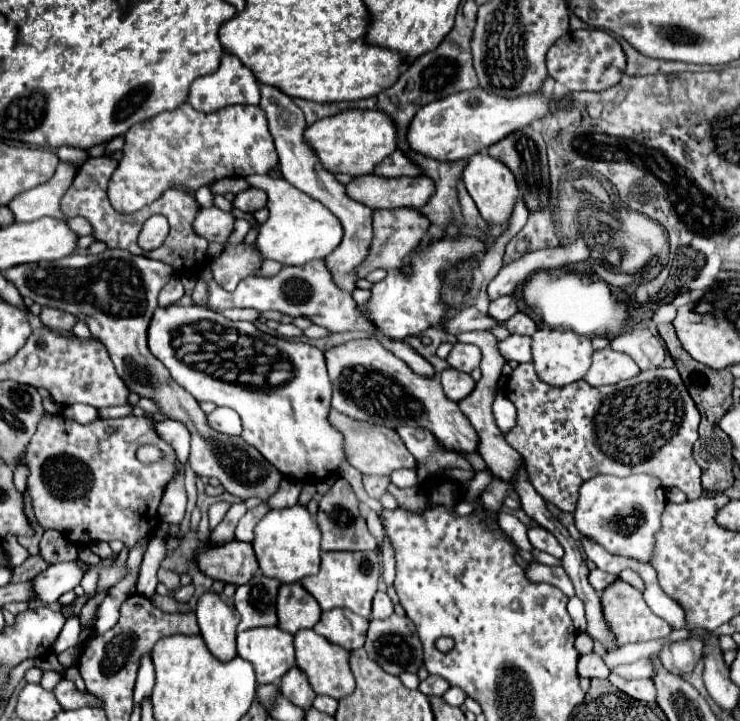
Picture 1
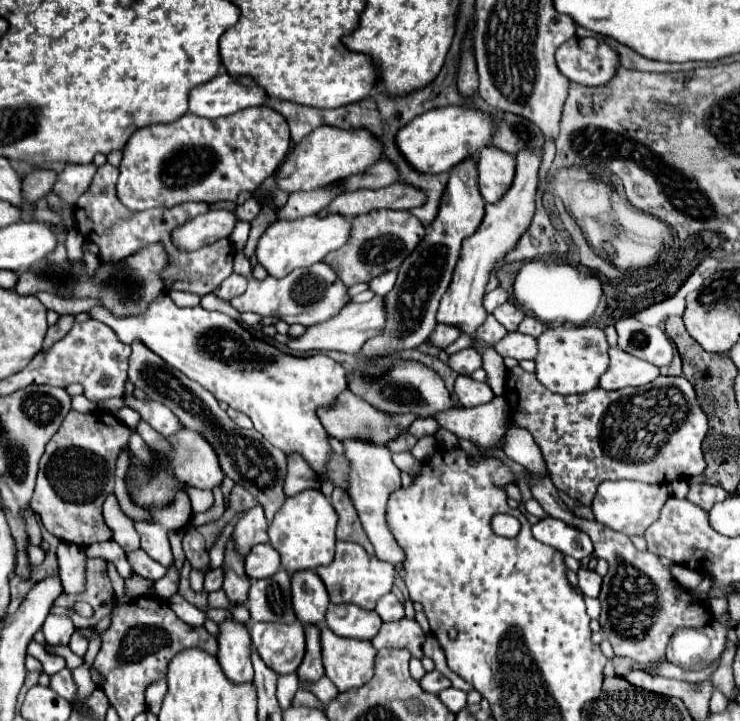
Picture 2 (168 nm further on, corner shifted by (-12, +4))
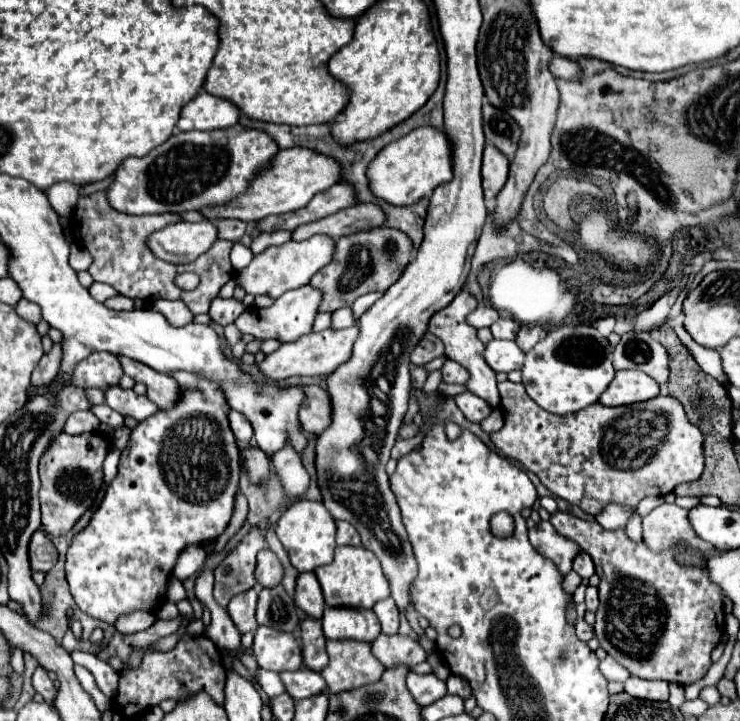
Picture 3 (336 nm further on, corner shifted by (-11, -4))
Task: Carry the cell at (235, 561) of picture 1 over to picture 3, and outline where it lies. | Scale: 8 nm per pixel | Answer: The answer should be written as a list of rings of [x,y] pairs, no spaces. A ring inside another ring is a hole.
[[[263,549],[257,555],[257,569],[255,577],[261,587],[275,587],[283,579],[283,567],[279,557],[271,549]]]

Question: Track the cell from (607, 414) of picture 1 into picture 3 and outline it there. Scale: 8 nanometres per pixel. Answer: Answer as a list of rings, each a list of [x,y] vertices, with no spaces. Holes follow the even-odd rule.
[[[503,381],[499,383],[499,393],[505,423],[499,431],[491,433],[495,447],[499,447],[507,457],[519,461],[525,469],[533,471],[555,497],[581,507],[587,515],[595,517],[609,503],[635,509],[643,497],[663,497],[673,493],[679,483],[697,481],[703,473],[703,435],[695,425],[687,423],[683,405],[679,405],[679,401],[669,395],[659,395],[639,405],[615,409],[607,409],[605,405],[595,403],[591,409],[583,409],[583,413],[575,413],[571,417],[555,417],[545,409],[539,409],[539,405],[527,397],[521,383]]]

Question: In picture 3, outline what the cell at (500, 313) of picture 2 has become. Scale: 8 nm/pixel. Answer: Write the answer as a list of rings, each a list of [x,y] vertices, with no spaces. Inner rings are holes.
[[[499,319],[491,325],[491,333],[493,333],[495,339],[515,339],[519,327],[521,325],[513,319]]]

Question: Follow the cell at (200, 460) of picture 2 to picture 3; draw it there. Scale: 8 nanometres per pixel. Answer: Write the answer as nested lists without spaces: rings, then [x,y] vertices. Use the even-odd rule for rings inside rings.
[[[199,377],[195,389],[181,387],[179,401],[171,409],[159,409],[155,415],[151,415],[147,421],[141,421],[131,431],[129,445],[121,453],[119,471],[117,471],[115,479],[107,485],[101,505],[93,513],[89,525],[71,539],[71,545],[67,549],[65,571],[67,571],[67,583],[71,585],[71,595],[73,595],[75,603],[77,603],[77,607],[83,613],[87,613],[87,615],[91,615],[91,617],[95,617],[99,621],[105,621],[109,625],[115,625],[119,615],[127,615],[127,613],[133,613],[133,611],[157,611],[161,607],[161,603],[165,601],[169,577],[171,577],[171,571],[173,571],[173,567],[177,563],[179,553],[189,545],[205,545],[205,543],[217,539],[225,531],[225,527],[229,525],[229,519],[231,519],[233,507],[235,507],[235,495],[237,495],[237,489],[239,489],[239,477],[241,477],[241,451],[239,451],[237,439],[235,439],[235,435],[233,435],[233,431],[229,427],[227,399],[225,399],[223,389],[221,389],[221,385],[217,381]]]

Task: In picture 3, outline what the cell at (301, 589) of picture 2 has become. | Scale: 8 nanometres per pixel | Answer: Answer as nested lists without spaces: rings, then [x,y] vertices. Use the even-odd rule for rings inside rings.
[[[301,573],[297,577],[297,589],[295,589],[295,605],[299,609],[303,609],[309,617],[321,619],[323,617],[323,609],[325,609],[325,601],[323,601],[323,593],[319,589],[319,581],[315,577],[315,573]]]

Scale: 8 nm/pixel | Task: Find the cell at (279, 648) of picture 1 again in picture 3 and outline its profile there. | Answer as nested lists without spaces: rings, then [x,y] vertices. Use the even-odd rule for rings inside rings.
[[[259,627],[253,641],[253,657],[267,671],[295,671],[301,667],[301,649],[293,633],[283,633],[271,627]]]

